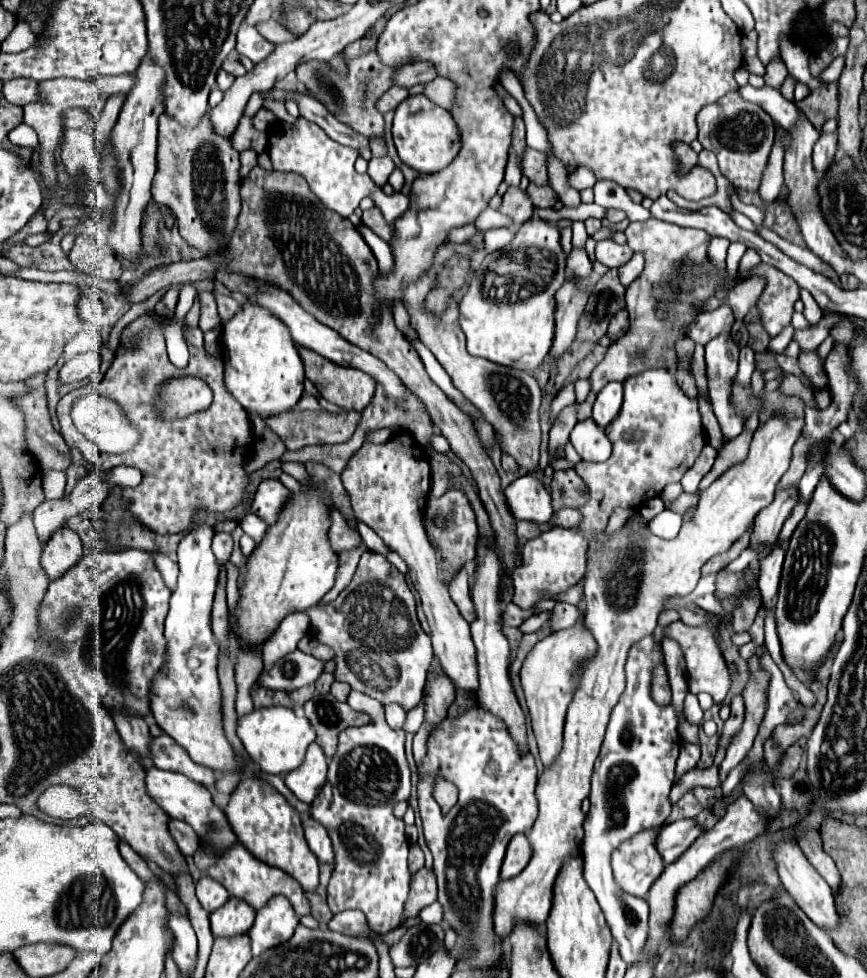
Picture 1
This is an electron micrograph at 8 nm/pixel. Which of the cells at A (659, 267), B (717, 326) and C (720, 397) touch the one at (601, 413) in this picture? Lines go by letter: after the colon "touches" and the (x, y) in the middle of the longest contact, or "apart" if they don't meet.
A: touches (609, 382)
B: apart
C: apart

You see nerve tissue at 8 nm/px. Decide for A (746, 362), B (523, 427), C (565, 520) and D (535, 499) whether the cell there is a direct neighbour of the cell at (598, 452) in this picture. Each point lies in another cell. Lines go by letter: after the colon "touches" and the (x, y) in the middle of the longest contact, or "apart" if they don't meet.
A: apart
B: apart
C: apart
D: apart

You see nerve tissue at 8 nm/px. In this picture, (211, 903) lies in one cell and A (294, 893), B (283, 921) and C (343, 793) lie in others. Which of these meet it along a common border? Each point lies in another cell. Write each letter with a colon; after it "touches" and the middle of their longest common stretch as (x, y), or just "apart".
A: touches (218, 882)
B: apart
C: apart

